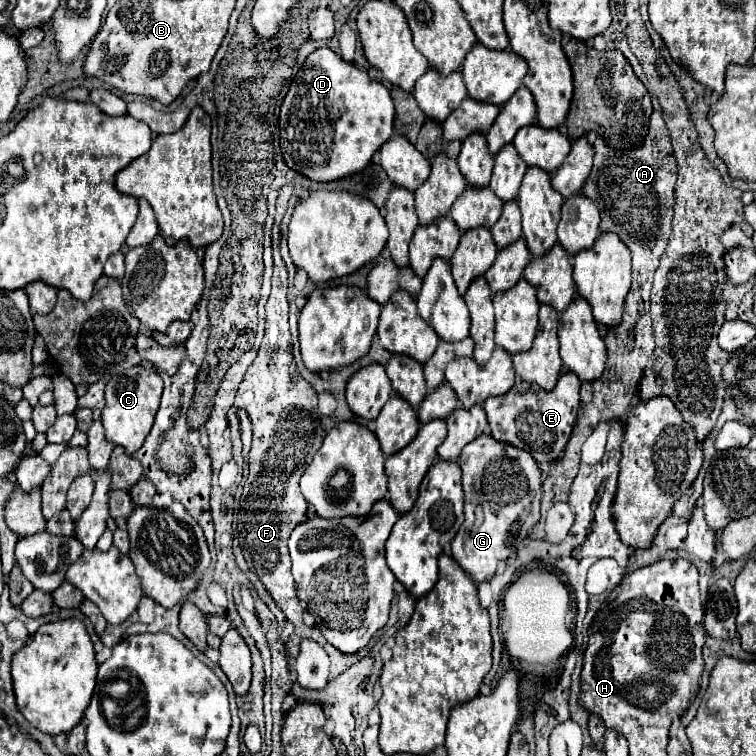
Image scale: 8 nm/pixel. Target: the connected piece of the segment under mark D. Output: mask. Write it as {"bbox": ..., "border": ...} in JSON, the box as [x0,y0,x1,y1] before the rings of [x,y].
{"bbox":[279,48,393,182],"border":[[[317,48],[307,56],[281,104],[279,128],[283,158],[291,170],[317,182],[351,176],[361,172],[371,156],[391,138],[393,114],[393,100],[387,86],[373,80],[367,70],[345,62],[331,48]]]}

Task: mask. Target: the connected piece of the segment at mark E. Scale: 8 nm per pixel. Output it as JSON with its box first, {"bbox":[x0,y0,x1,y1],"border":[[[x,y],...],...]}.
{"bbox":[483,372,581,462],"border":[[[563,372],[553,390],[543,390],[531,386],[525,392],[517,392],[511,396],[511,390],[503,396],[491,396],[483,404],[489,422],[489,434],[495,440],[509,442],[517,448],[527,450],[537,462],[557,460],[563,452],[571,430],[575,426],[575,418],[579,412],[579,386],[581,382],[571,372]]]}

